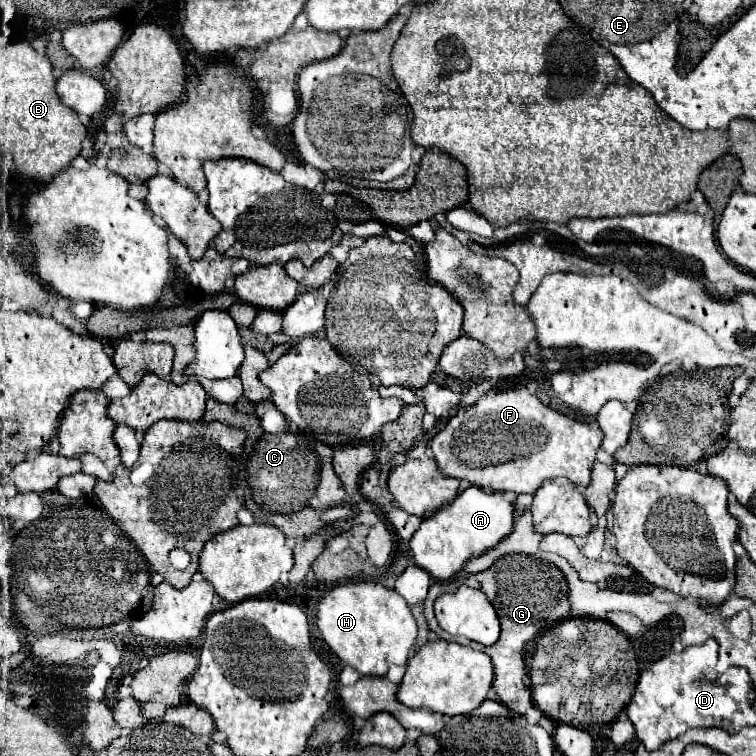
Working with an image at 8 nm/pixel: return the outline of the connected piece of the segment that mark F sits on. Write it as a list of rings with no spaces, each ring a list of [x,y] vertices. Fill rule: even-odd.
[[[514,388],[492,396],[482,396],[476,406],[468,410],[458,410],[454,418],[446,424],[442,432],[432,438],[432,452],[438,468],[452,478],[464,478],[470,484],[492,490],[492,492],[514,492],[514,494],[534,494],[544,480],[564,476],[576,486],[590,484],[592,464],[602,442],[602,430],[588,426],[584,422],[572,420],[548,406],[544,406],[526,388]]]

